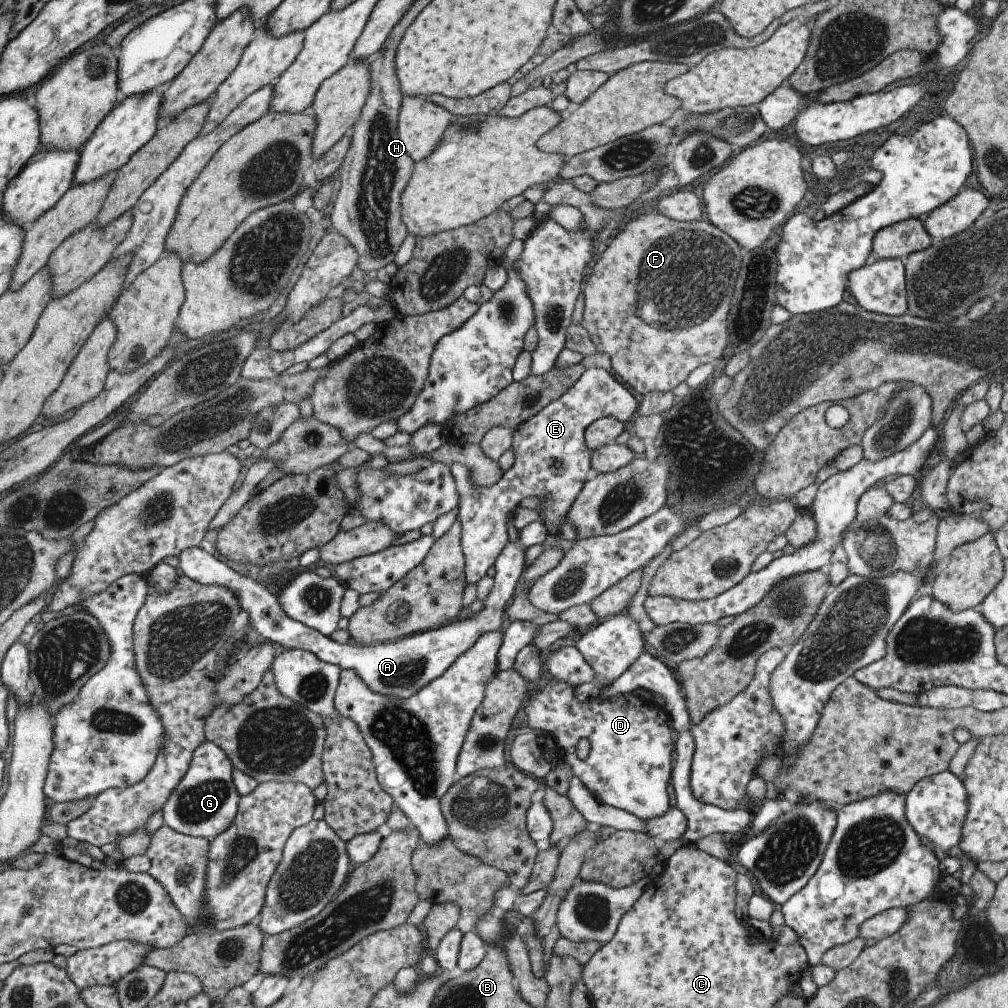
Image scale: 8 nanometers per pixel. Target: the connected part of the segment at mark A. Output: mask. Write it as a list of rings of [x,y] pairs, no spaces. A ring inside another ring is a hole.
[[[532,522],[520,530],[518,541],[510,543],[500,552],[491,571],[494,578],[494,587],[484,600],[484,606],[480,613],[459,617],[454,623],[408,635],[396,641],[388,643],[371,643],[362,645],[350,641],[347,644],[338,644],[332,638],[323,636],[320,632],[294,621],[286,615],[282,609],[276,592],[271,588],[258,584],[252,578],[240,576],[218,560],[215,555],[208,554],[199,547],[185,549],[178,554],[176,564],[185,576],[202,585],[218,584],[229,587],[241,601],[242,610],[249,615],[256,635],[262,640],[270,640],[279,643],[287,649],[301,649],[314,654],[321,662],[338,666],[340,669],[352,670],[362,681],[376,693],[400,699],[408,699],[416,694],[428,682],[439,678],[454,662],[465,654],[478,638],[486,632],[503,630],[506,625],[505,604],[513,597],[515,586],[524,570],[525,551],[529,546],[541,544],[546,538],[547,529],[542,522]]]

